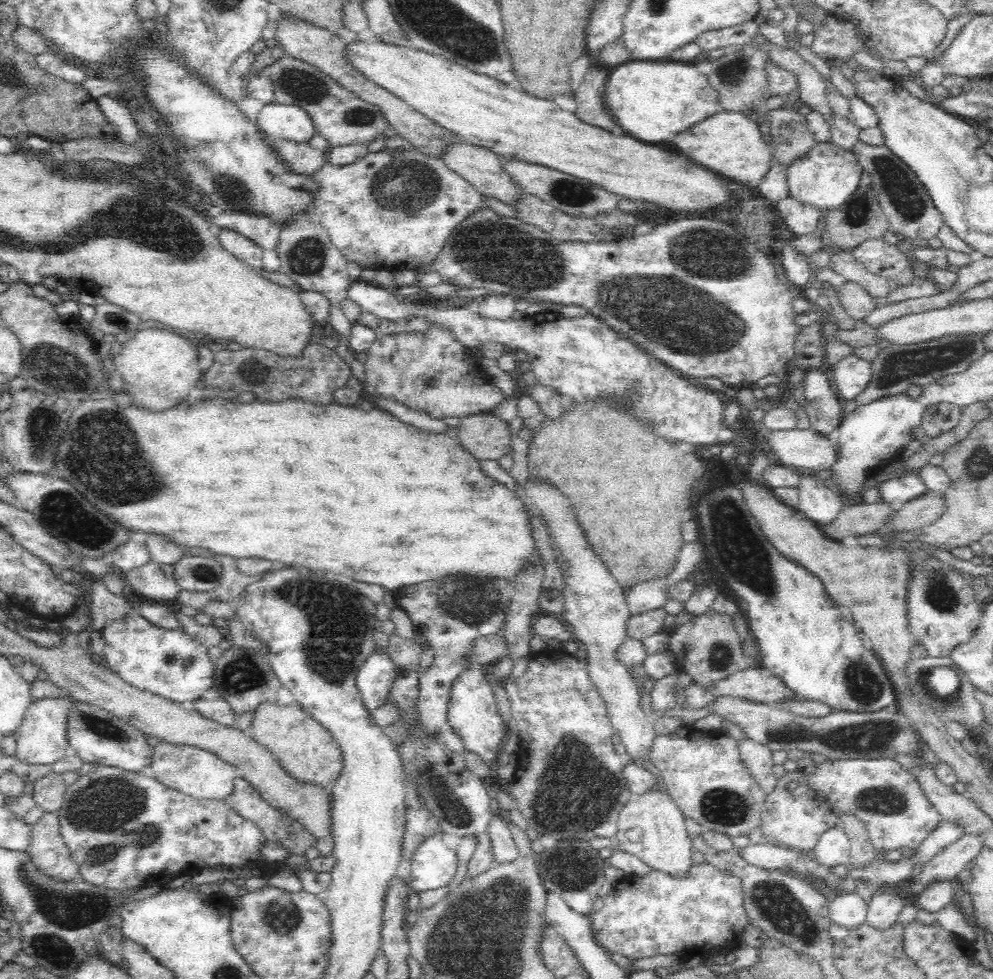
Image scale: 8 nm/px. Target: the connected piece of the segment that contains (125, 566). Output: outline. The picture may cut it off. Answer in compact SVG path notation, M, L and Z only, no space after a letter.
M133 532L123 545L115 548L108 555L114 570L120 575L146 564L151 560L147 547L147 534Z

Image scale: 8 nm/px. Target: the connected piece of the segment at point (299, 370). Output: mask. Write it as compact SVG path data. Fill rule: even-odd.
M310 344L300 358L281 358L274 352L260 349L222 350L216 352L213 366L203 374L207 386L221 391L253 392L256 400L292 400L298 398L312 404L333 404L334 392L344 388L351 378L349 366L334 349Z

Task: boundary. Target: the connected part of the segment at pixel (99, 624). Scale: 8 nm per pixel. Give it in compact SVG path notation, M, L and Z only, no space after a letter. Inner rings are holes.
M97 577L97 580L93 582L90 592L91 604L88 615L91 618L92 631L101 632L108 624L122 620L126 612L130 612L131 606L128 605L126 596L108 590L102 577Z

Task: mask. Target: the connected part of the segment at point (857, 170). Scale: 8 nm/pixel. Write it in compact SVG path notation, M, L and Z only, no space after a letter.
M830 142L816 143L804 156L797 158L787 167L789 196L802 204L833 211L853 196L860 182L863 168L856 155Z

